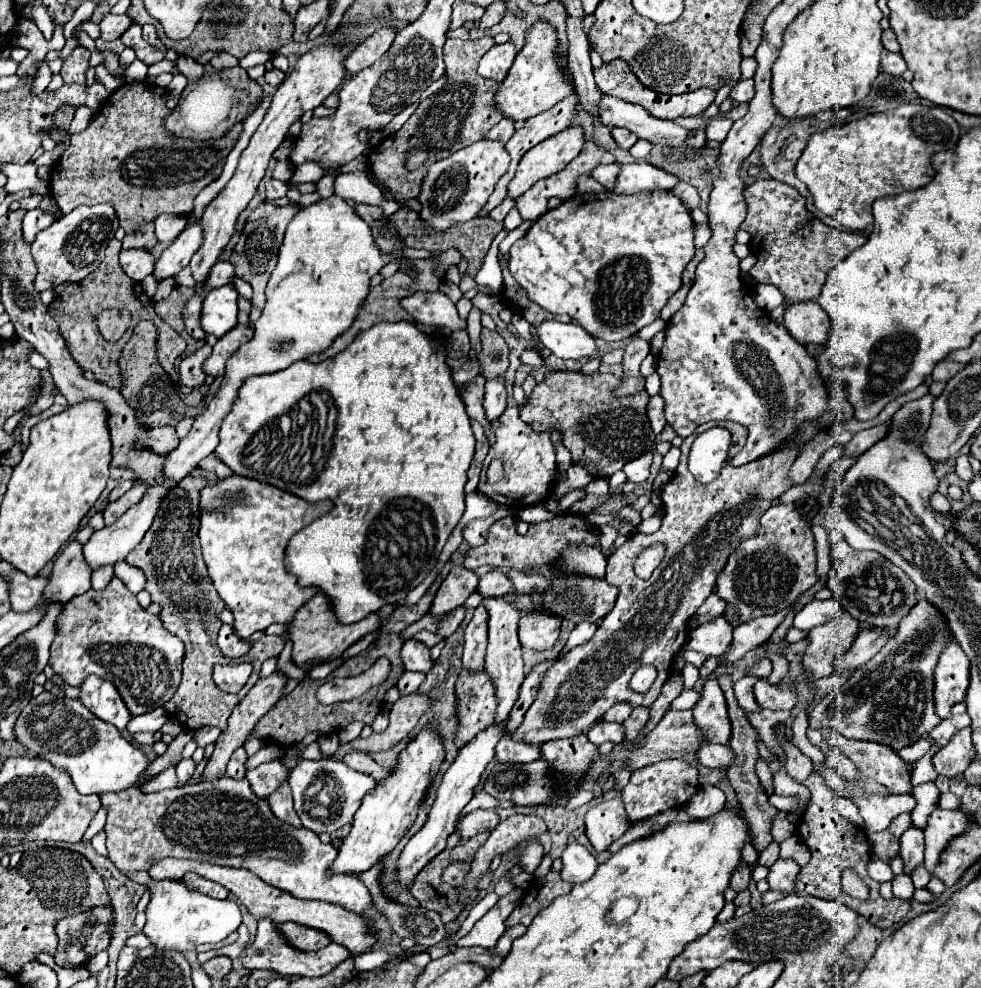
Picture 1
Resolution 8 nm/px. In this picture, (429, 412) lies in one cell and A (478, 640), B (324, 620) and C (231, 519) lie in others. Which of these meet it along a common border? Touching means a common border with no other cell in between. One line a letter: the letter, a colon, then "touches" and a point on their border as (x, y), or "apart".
A: apart
B: touches (336, 617)
C: touches (297, 530)

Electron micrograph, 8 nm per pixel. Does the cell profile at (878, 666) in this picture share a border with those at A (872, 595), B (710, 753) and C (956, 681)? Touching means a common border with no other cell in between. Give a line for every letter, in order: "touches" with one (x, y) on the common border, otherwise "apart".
A: touches (908, 612)
B: apart
C: touches (933, 680)

